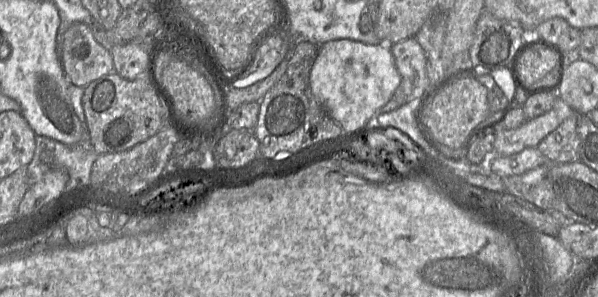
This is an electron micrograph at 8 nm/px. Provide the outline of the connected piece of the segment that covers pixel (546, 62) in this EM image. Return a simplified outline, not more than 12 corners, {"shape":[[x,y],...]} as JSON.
{"shape":[[534,46],[514,73],[525,87],[549,89],[558,59]]}

